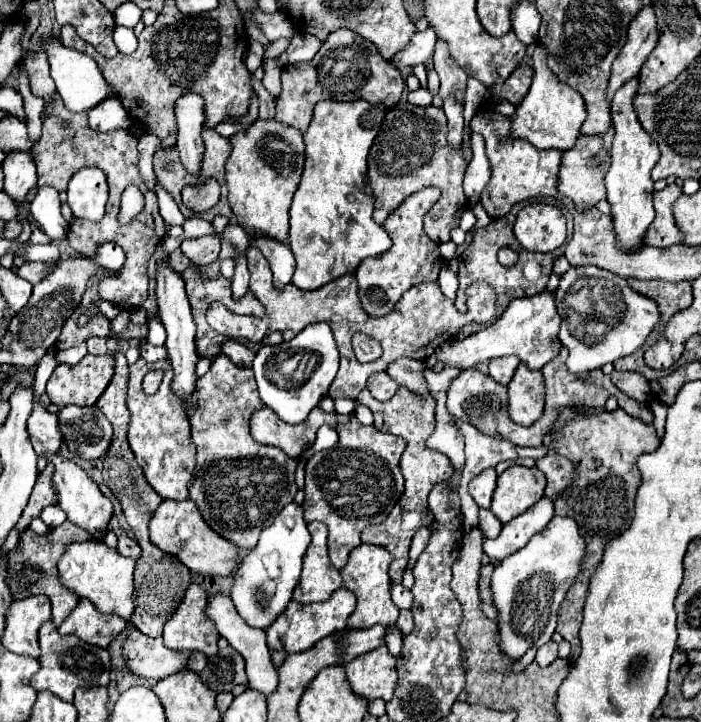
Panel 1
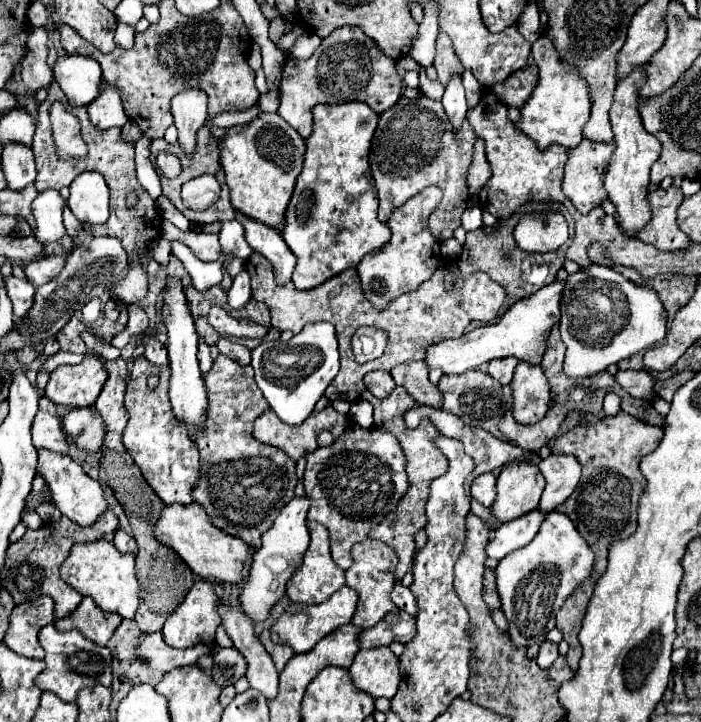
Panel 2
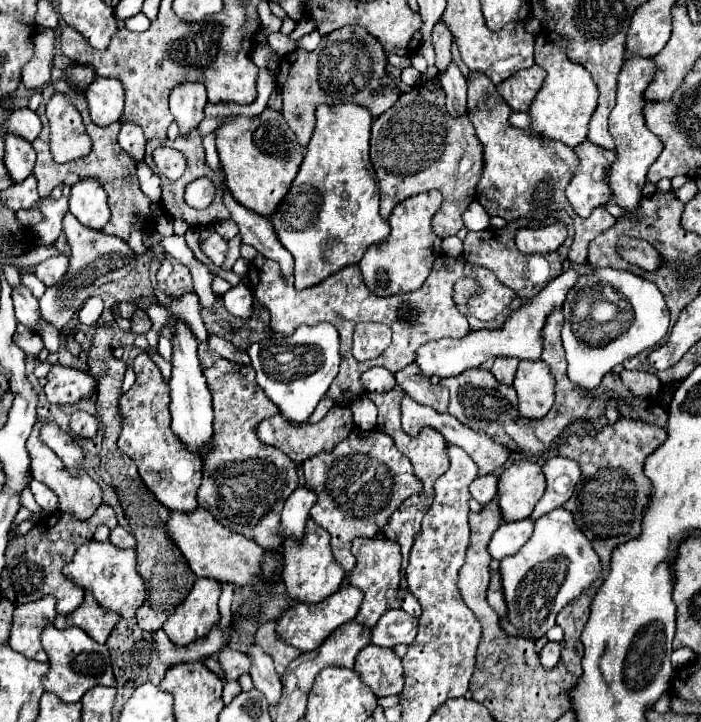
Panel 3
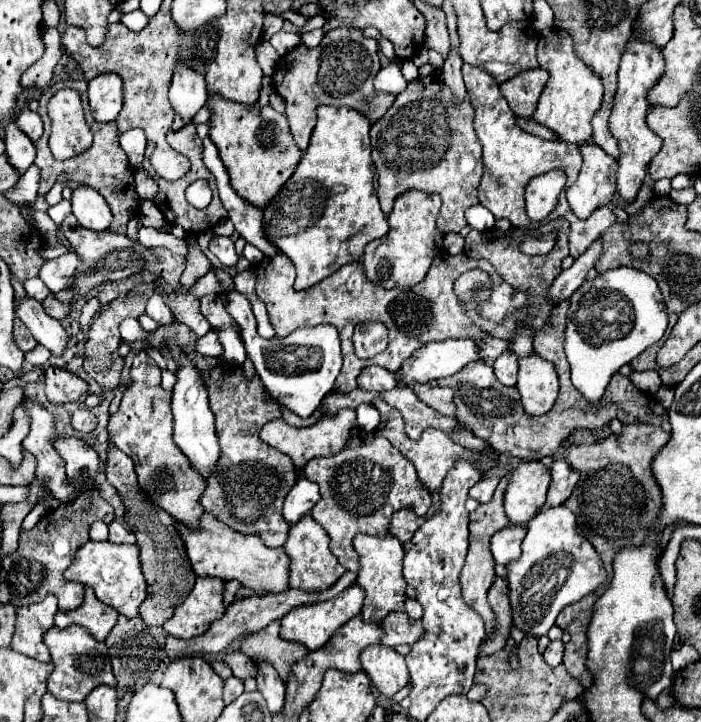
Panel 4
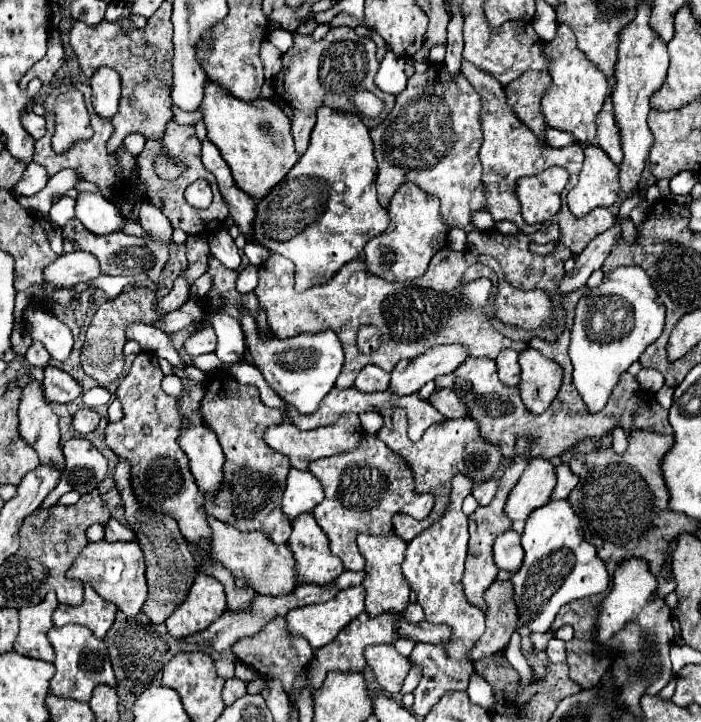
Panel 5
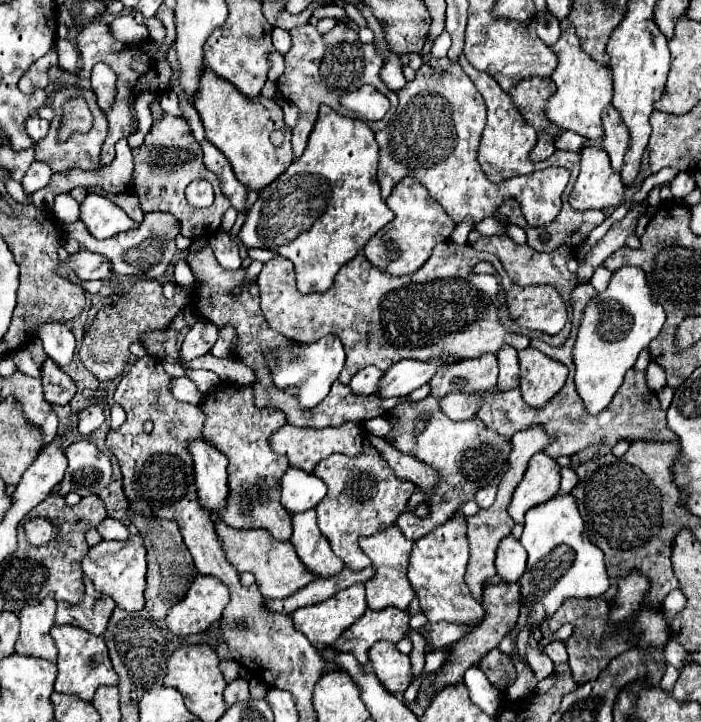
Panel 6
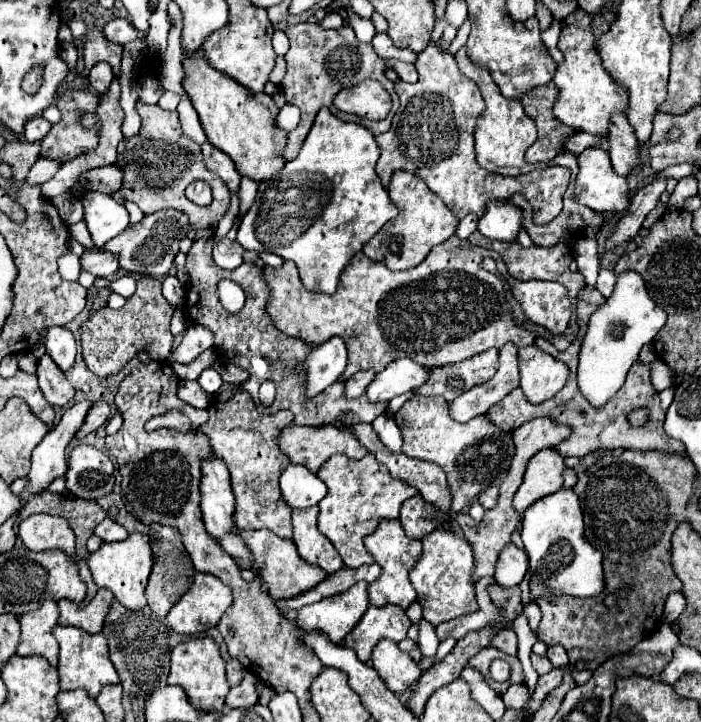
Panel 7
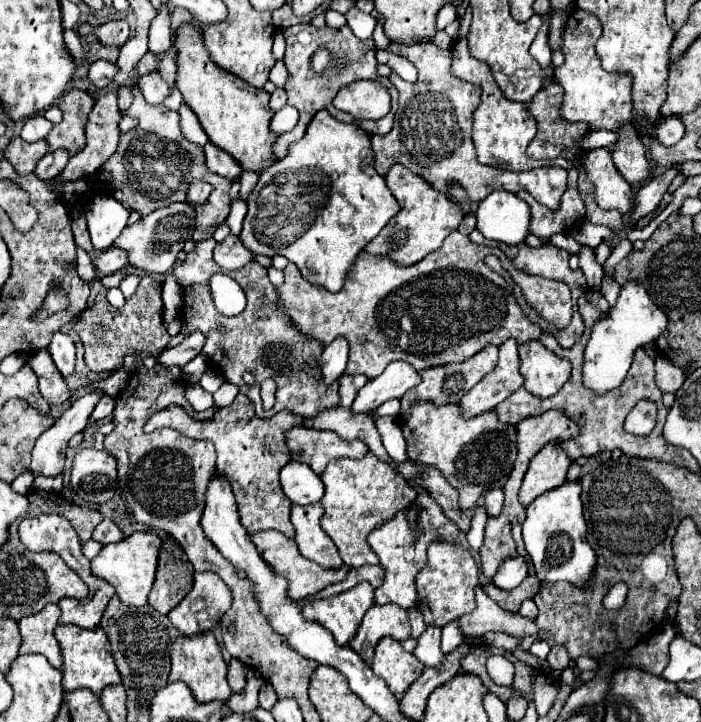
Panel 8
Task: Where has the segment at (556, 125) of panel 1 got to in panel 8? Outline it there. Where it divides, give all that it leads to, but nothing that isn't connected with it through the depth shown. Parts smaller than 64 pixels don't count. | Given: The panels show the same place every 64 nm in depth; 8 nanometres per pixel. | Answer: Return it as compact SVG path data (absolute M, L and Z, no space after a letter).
M578 8L572 10L572 16L568 16L568 28L564 30L564 64L554 70L554 76L564 88L564 120L588 122L592 130L618 130L620 126L632 122L632 76L602 70L594 50L600 34L602 24L594 14Z

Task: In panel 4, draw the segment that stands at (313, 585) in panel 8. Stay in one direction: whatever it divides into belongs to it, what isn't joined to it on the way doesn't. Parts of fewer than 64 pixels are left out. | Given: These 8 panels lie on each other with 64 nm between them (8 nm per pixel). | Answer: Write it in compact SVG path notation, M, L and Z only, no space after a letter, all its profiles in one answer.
M204 514L198 530L186 530L182 524L176 524L176 530L186 540L186 552L192 562L192 568L198 576L216 576L222 580L238 580L246 588L256 592L284 592L290 588L290 558L286 556L284 548L268 548L264 546L260 536L244 536L212 514Z

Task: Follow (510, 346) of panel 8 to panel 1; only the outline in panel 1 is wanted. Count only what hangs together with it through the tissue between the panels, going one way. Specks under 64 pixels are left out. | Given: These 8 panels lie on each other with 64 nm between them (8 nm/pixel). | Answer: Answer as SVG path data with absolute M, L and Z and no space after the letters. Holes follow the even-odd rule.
M508 356L508 358L494 358L492 362L489 363L489 375L500 382L500 384L508 384L514 376L514 370L518 368L520 360L516 356ZM396 360L394 364L388 366L388 374L400 384L406 386L410 392L414 392L416 396L428 396L430 390L426 386L426 378L424 378L424 370L426 370L426 362L418 362L418 360Z

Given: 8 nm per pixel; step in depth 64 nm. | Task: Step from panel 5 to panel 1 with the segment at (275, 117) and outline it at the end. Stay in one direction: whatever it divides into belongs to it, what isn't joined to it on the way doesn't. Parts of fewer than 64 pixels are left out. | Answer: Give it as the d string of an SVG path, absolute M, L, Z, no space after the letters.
M258 118L250 128L230 136L230 144L232 152L226 160L226 184L236 222L246 232L262 232L288 244L288 208L304 168L302 132L274 118Z

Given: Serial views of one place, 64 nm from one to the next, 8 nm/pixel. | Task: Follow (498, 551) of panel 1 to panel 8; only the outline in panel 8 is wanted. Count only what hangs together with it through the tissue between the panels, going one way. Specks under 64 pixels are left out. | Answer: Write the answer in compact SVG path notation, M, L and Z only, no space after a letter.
M518 556L518 558L508 558L496 572L496 576L492 578L492 582L502 588L502 590L512 590L516 586L520 586L524 582L524 578L528 576L528 566L526 562Z

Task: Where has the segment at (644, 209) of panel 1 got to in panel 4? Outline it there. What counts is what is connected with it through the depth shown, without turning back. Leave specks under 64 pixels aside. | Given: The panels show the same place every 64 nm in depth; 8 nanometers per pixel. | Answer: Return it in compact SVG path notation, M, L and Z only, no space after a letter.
M640 34L630 36L630 40L626 42L622 60L620 60L618 90L616 90L614 108L610 114L610 132L618 140L618 148L620 148L618 174L616 174L618 194L628 202L632 202L636 198L636 194L642 186L644 174L646 174L646 166L652 160L652 156L660 150L660 144L662 144L662 140L646 124L646 112L648 112L646 94L662 78L662 72L666 68L664 62L666 60L664 60L662 48L656 48L652 42L646 44L646 40Z

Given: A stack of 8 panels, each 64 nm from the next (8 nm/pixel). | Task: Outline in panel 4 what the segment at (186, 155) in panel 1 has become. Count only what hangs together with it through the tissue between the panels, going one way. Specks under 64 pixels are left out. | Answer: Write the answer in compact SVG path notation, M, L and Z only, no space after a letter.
M178 60L170 86L170 104L184 118L184 124L206 104L208 90L202 74L194 72L186 62Z

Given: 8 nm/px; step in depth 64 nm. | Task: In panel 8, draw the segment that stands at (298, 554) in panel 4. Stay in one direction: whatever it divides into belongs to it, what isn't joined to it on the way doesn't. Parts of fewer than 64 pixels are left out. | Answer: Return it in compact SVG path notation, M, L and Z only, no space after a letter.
M322 502L308 506L292 506L292 524L296 530L296 544L304 558L324 566L324 568L340 568L342 560L338 548L332 538L320 528L320 518L324 514Z

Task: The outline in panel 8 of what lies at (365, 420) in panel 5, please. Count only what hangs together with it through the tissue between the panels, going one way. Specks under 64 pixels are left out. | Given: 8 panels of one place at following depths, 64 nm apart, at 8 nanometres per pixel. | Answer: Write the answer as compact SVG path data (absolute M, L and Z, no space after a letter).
M384 416L384 418L378 418L376 420L376 428L382 436L382 444L388 452L388 456L396 462L396 464L404 464L408 462L408 456L406 456L406 440L402 436L402 430L398 426L398 420L394 416Z

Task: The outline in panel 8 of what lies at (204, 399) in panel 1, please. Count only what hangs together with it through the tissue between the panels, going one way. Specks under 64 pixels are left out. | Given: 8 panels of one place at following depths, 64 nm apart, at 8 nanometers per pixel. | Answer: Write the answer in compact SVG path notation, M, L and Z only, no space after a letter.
M238 394L228 408L218 408L218 414L212 420L194 420L180 406L162 408L148 420L146 432L170 426L188 438L210 440L216 446L216 456L218 456L216 470L232 486L238 512L240 512L240 522L244 524L244 528L250 534L262 532L262 530L278 530L292 538L294 536L294 528L290 522L292 502L286 498L286 494L280 488L278 472L284 464L290 462L286 432L294 428L296 424L300 424L300 420L288 410L282 410L268 420L258 418L254 414L252 402L244 394Z

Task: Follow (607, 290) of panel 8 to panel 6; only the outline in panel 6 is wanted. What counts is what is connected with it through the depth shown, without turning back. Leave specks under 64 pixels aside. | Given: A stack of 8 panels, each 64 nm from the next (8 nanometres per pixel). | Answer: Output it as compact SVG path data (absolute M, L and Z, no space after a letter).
M604 266L598 267L589 283L599 292L603 292L607 289L609 281L612 277L612 272L606 269Z

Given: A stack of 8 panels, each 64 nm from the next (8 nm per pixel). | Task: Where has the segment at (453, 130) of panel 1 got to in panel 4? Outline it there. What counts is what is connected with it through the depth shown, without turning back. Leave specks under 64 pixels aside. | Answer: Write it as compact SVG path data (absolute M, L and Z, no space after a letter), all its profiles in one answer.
M458 46L452 48L448 52L448 58L442 66L442 76L446 80L446 84L454 90L452 94L456 96L456 100L462 100L466 96L466 88L464 88L464 80L462 80L462 58L460 58L460 52L458 52Z

